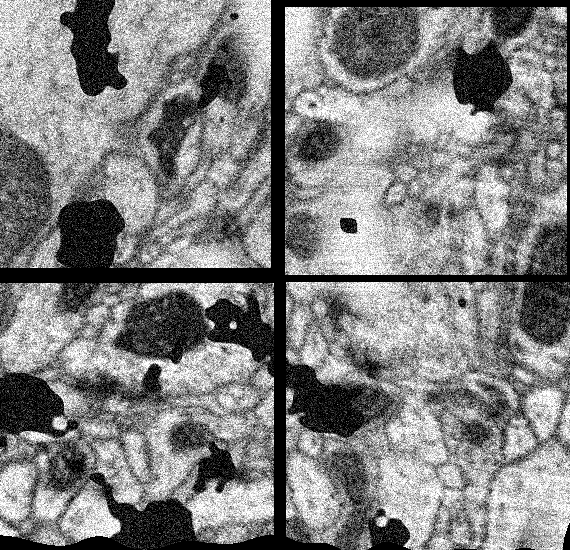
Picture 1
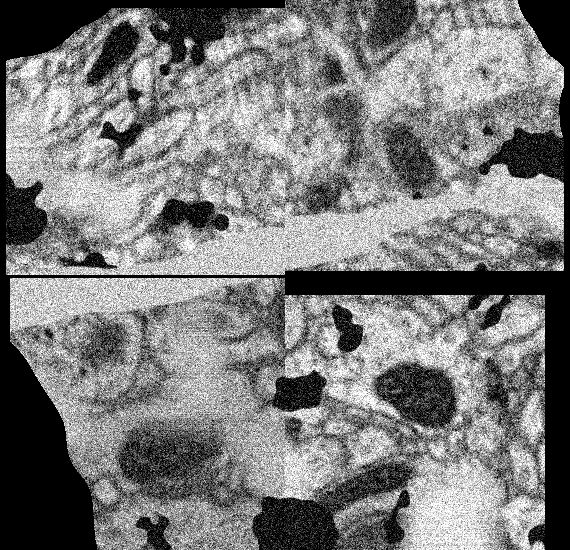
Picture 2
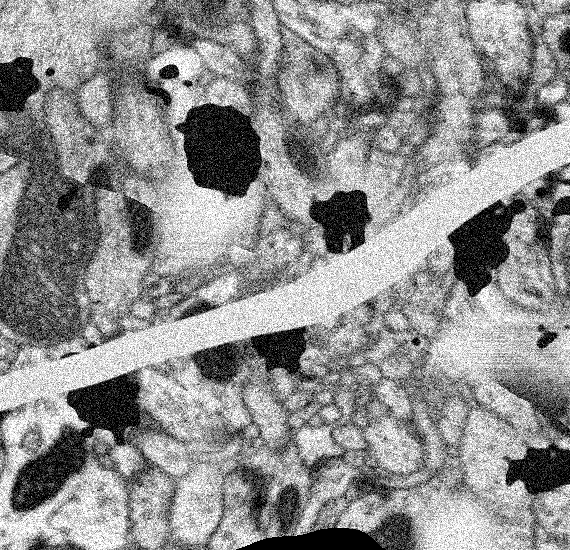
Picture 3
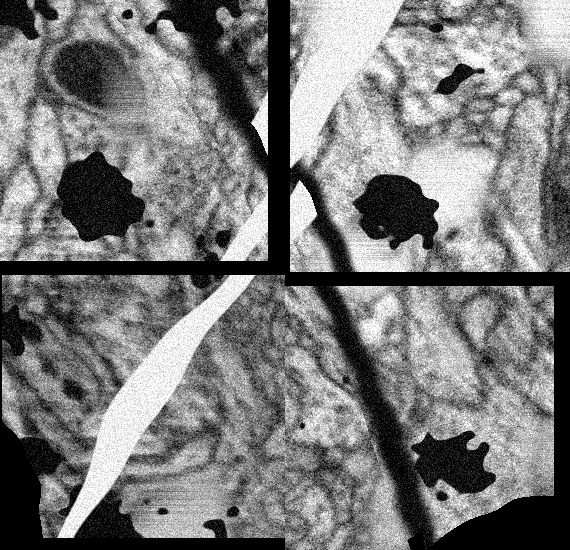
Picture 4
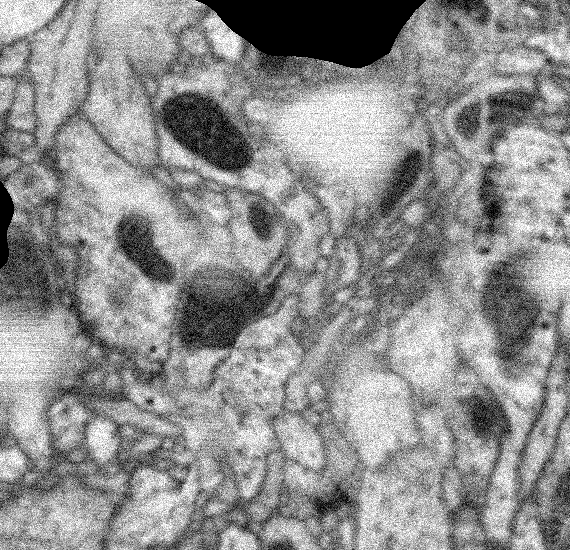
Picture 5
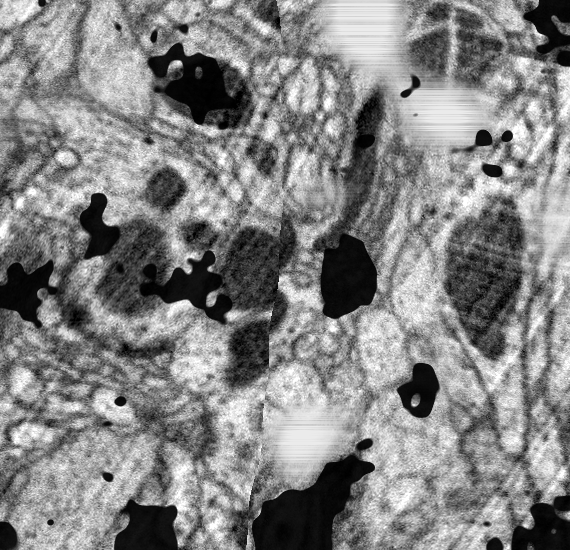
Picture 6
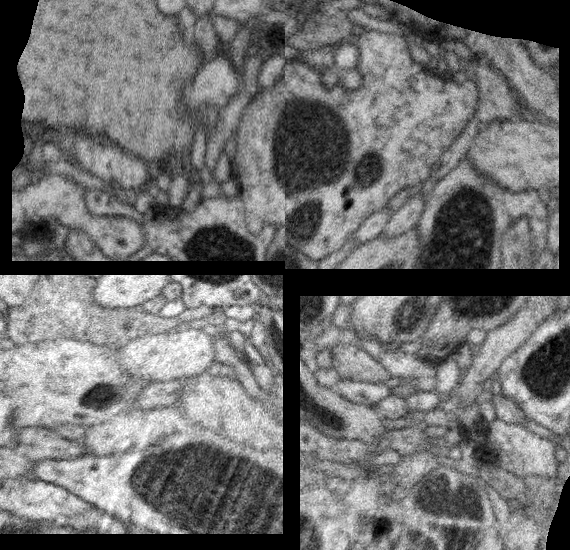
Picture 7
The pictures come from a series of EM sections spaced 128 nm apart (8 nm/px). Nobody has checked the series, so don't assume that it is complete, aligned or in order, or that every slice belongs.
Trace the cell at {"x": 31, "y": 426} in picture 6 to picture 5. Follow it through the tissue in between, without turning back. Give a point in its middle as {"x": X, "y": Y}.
{"x": 7, "y": 465}

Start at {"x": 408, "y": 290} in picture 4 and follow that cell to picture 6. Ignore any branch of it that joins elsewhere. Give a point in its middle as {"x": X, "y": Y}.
{"x": 114, "y": 73}

